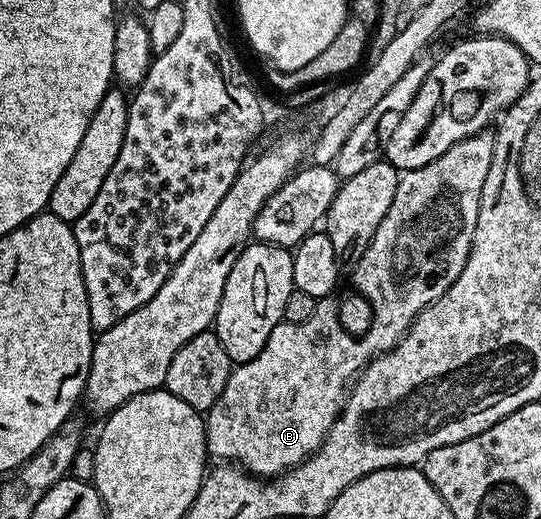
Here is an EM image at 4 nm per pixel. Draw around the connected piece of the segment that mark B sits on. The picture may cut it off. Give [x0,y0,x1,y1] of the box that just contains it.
[206,129,494,480]

